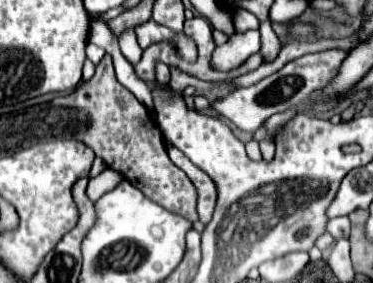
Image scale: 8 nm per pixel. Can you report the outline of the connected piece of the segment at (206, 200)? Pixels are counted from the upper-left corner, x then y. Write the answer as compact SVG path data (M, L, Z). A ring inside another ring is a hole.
M170 147L168 155L170 155L172 163L178 165L188 175L188 179L192 179L192 183L196 187L196 195L198 195L198 199L196 199L198 219L202 223L208 223L212 219L212 211L214 211L214 205L216 205L216 185L214 185L214 181L202 169L192 165L192 161L188 161L188 157L184 157L184 153L180 153L180 149Z

